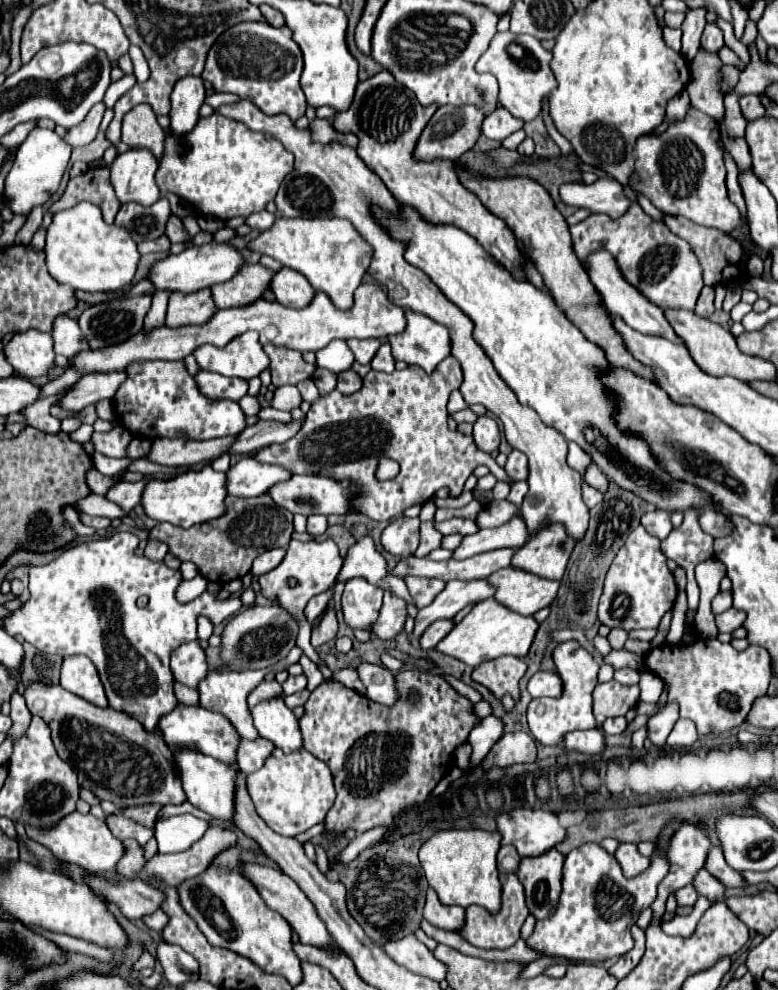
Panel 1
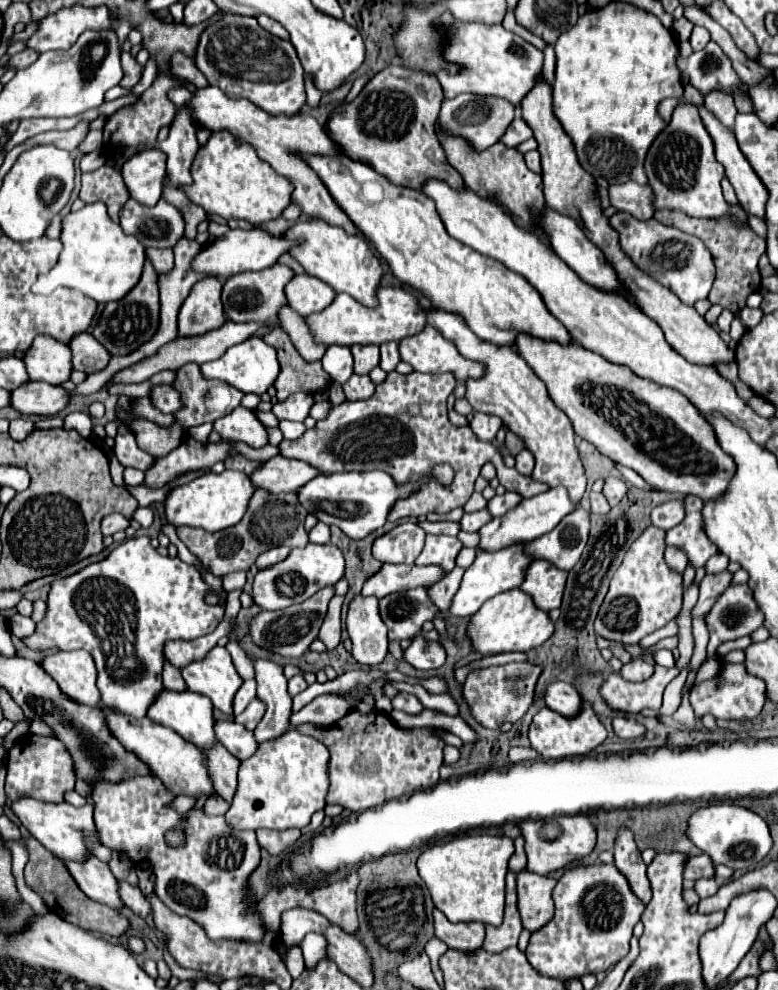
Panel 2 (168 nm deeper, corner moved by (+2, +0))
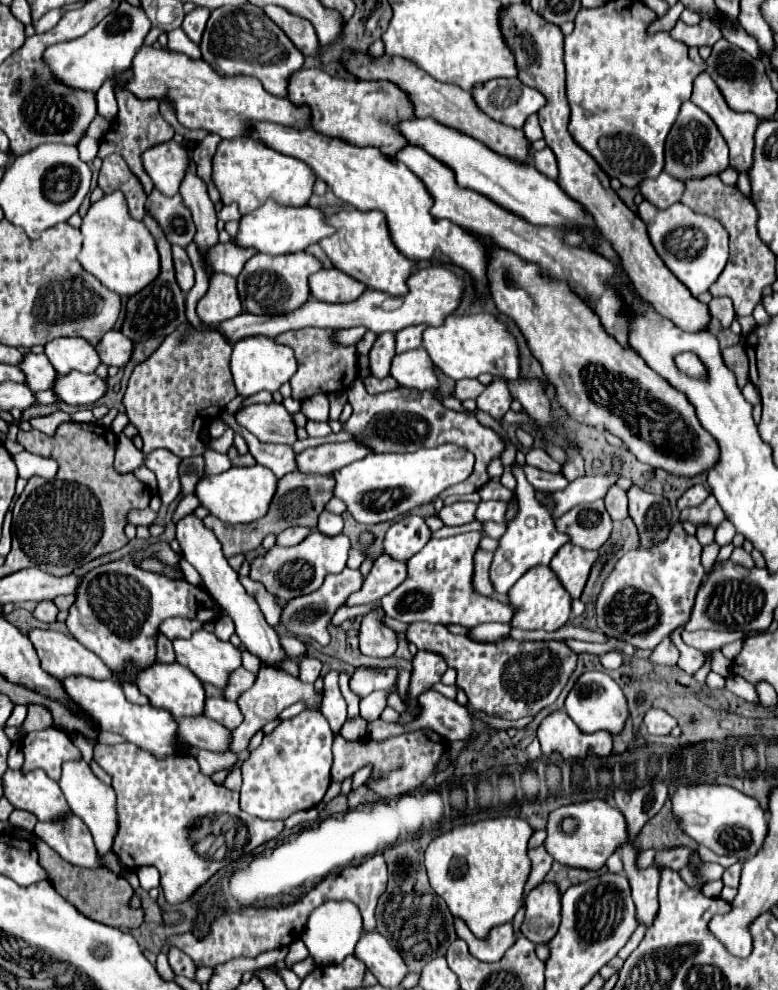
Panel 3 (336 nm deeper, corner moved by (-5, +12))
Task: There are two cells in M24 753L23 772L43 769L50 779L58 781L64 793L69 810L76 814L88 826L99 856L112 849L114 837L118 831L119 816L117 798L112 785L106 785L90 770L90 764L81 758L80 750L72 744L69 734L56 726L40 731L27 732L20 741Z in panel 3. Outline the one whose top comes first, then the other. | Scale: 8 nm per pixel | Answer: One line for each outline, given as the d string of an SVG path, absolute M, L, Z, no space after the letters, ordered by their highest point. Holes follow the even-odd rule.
M56 726L27 732L20 741L24 753L23 772L43 769L50 779L59 781L62 764L81 758L80 750L72 744L69 734Z
M82 758L76 761L65 761L62 764L58 783L69 810L88 826L99 856L104 856L112 849L114 837L118 831L117 798L112 785L103 783L90 769L90 764Z

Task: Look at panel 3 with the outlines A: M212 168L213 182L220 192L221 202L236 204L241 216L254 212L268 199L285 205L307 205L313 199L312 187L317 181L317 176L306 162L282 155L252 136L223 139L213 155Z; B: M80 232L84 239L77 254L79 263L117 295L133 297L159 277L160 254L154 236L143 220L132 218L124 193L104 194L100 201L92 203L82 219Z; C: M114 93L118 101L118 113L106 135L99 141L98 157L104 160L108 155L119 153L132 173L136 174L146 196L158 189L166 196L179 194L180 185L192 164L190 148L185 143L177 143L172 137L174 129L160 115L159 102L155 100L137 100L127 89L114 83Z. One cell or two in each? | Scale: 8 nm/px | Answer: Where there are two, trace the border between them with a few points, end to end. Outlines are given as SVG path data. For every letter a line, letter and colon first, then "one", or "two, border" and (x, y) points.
A: one
B: one
C: two, border (172, 139), (153, 145), (141, 155), (143, 169), (155, 187)

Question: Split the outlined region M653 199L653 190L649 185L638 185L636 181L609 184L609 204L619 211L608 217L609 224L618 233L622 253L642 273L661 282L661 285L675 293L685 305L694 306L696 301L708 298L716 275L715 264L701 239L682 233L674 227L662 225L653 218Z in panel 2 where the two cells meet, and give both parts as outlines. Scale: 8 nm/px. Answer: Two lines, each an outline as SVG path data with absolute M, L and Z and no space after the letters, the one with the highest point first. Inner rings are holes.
M636 181L609 184L609 204L619 212L627 213L639 220L653 218L653 190L649 185L638 185Z
M617 212L608 217L608 220L618 233L622 253L625 253L642 273L661 282L661 285L675 293L687 306L694 306L696 301L708 298L716 270L710 251L705 248L701 239L682 233L674 227L662 225L655 218L639 220L627 213Z

